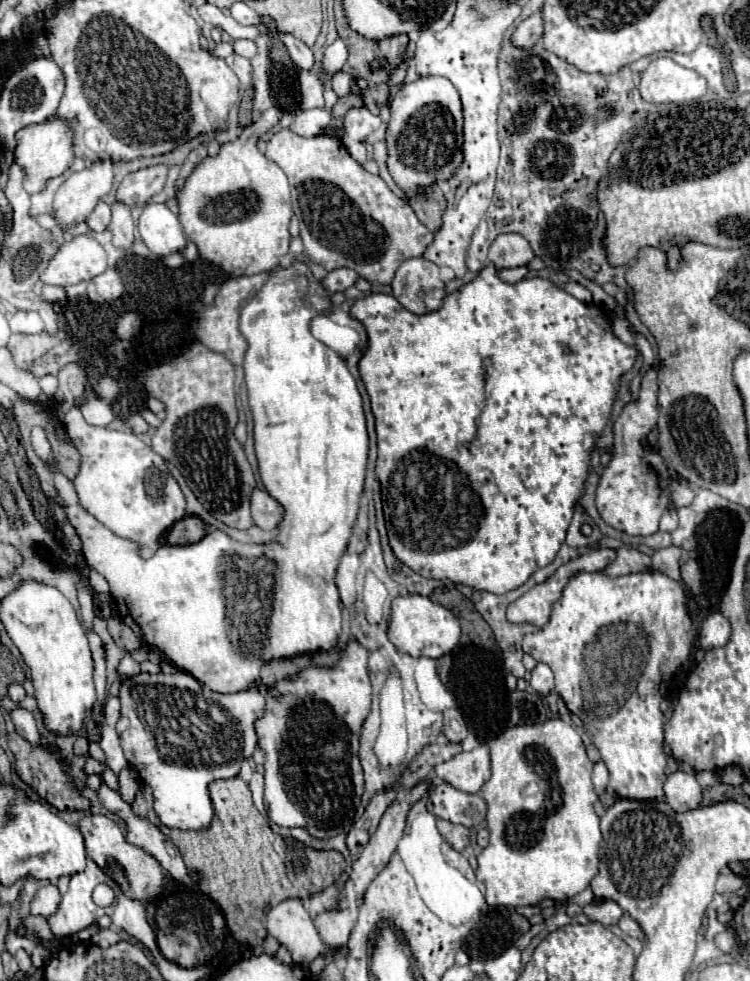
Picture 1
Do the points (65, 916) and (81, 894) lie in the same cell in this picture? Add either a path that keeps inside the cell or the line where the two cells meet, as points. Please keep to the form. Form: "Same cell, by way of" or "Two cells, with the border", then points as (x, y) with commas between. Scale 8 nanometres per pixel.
Same cell, by way of (75, 906)

